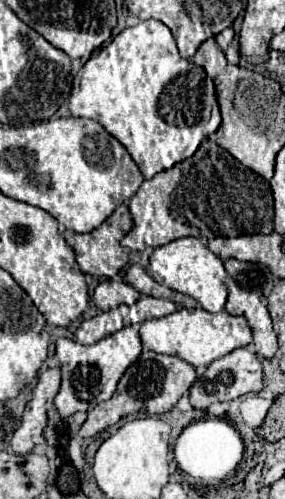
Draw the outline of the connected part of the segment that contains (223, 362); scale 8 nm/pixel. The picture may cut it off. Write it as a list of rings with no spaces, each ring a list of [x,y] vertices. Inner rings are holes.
[[[237,348],[227,356],[211,362],[205,374],[195,380],[195,384],[191,386],[191,406],[195,410],[207,410],[213,402],[235,400],[243,394],[255,394],[261,390],[263,390],[263,370],[259,356],[251,348]]]

